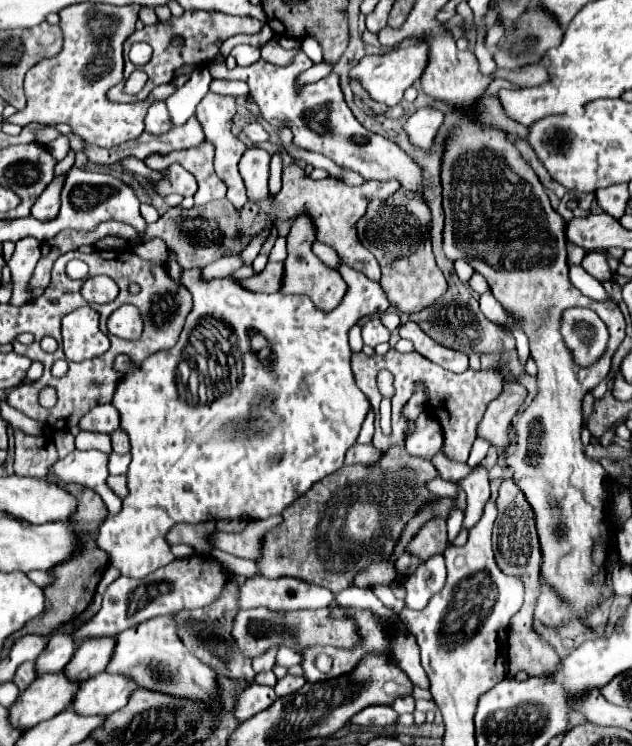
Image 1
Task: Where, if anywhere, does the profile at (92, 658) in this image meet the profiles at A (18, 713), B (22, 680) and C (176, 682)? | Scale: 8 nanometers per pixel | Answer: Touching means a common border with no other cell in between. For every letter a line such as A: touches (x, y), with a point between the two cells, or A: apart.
A: touches (68, 678)
B: apart
C: touches (112, 654)

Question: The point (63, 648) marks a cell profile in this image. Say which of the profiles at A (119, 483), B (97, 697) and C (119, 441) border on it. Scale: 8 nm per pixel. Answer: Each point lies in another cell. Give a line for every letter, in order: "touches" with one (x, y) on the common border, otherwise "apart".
A: apart
B: apart
C: apart

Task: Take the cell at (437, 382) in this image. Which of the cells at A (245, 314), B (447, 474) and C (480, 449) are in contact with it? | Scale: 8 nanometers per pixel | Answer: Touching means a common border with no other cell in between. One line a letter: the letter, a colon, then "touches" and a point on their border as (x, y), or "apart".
A: touches (354, 375)
B: touches (451, 459)
C: touches (470, 450)

